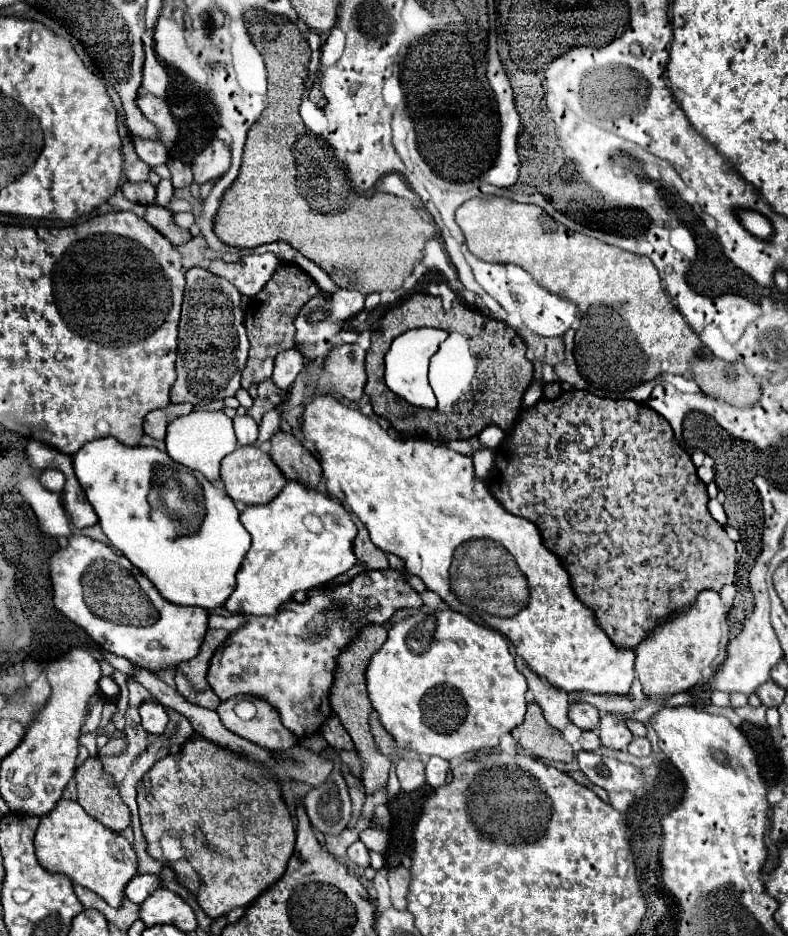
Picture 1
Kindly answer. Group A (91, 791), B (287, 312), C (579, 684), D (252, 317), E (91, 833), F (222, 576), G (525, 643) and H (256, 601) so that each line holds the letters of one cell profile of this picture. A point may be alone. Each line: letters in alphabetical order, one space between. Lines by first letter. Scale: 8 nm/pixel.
A
B D
C G
E
F
H

